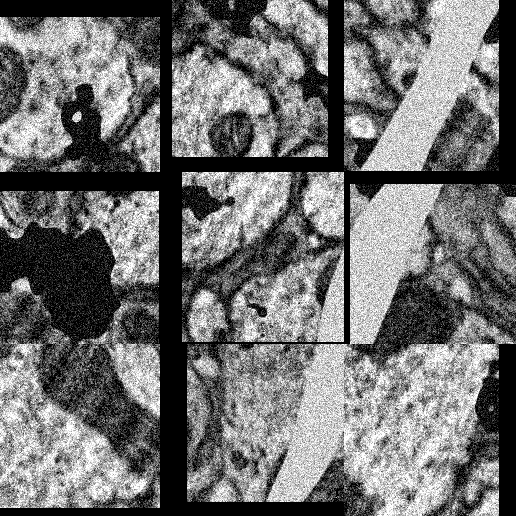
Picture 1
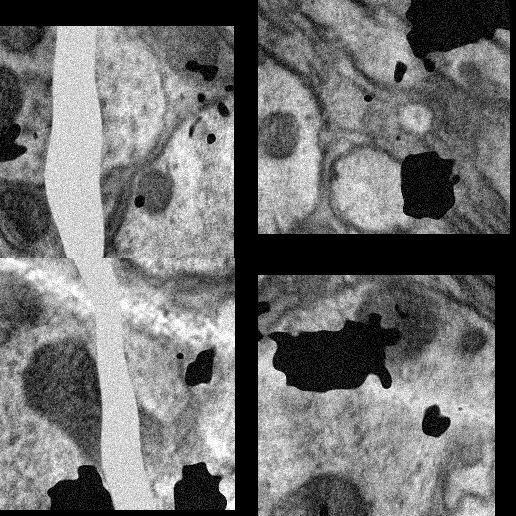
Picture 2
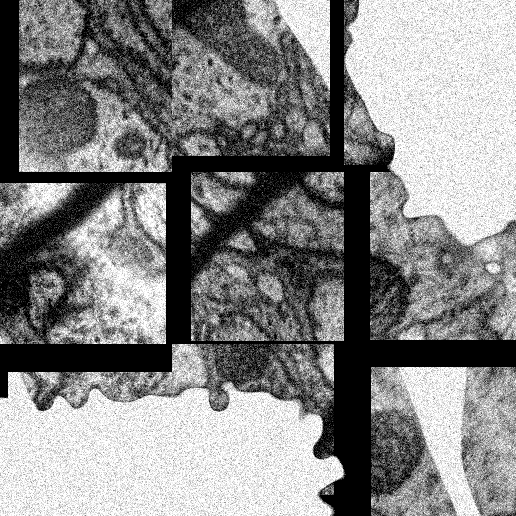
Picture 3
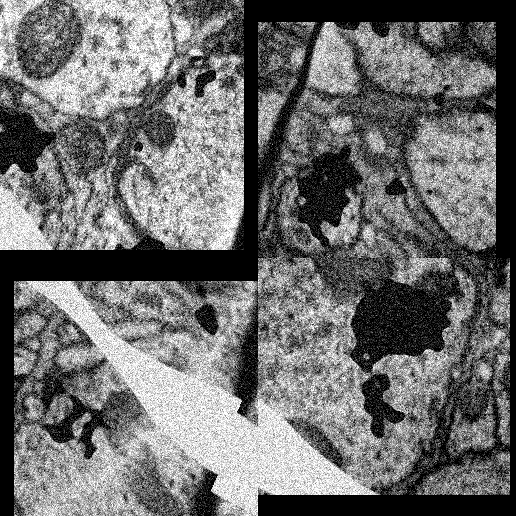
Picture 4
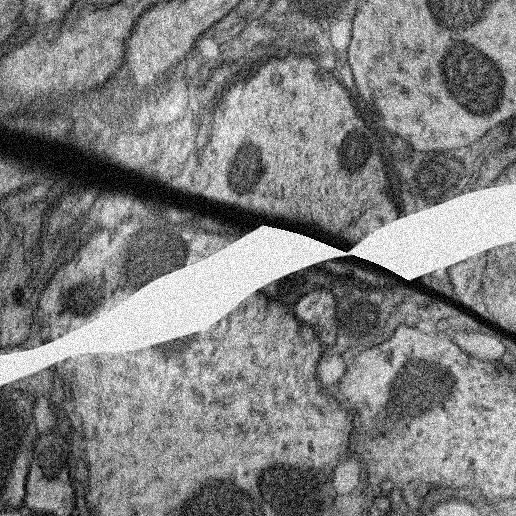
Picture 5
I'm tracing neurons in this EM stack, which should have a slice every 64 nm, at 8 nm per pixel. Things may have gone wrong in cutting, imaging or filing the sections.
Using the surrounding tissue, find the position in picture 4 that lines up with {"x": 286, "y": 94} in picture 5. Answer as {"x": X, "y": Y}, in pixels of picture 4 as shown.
{"x": 232, "y": 82}

